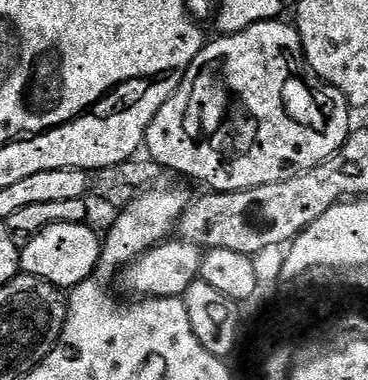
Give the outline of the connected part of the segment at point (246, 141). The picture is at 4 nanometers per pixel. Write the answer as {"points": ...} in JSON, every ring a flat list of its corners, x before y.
{"points":[[281,18,260,20,258,24,252,24,247,30,221,34,216,37,218,40,210,39,206,43,195,58,195,62,191,62,191,66,186,70,183,82,177,87,176,94,155,114,145,135,144,147,147,149,148,159,160,164,170,173,177,172,182,168,191,179,206,180,210,184,208,187,214,192,238,192,255,186,267,186,271,182,287,182,287,178,295,178,299,174,319,166,325,160,330,160,345,145,345,140,351,131,349,104,341,92,330,88,325,81,319,79,310,70,308,64,305,63,305,51,301,45,301,36,292,23,284,24,283,21,284,19]]}

